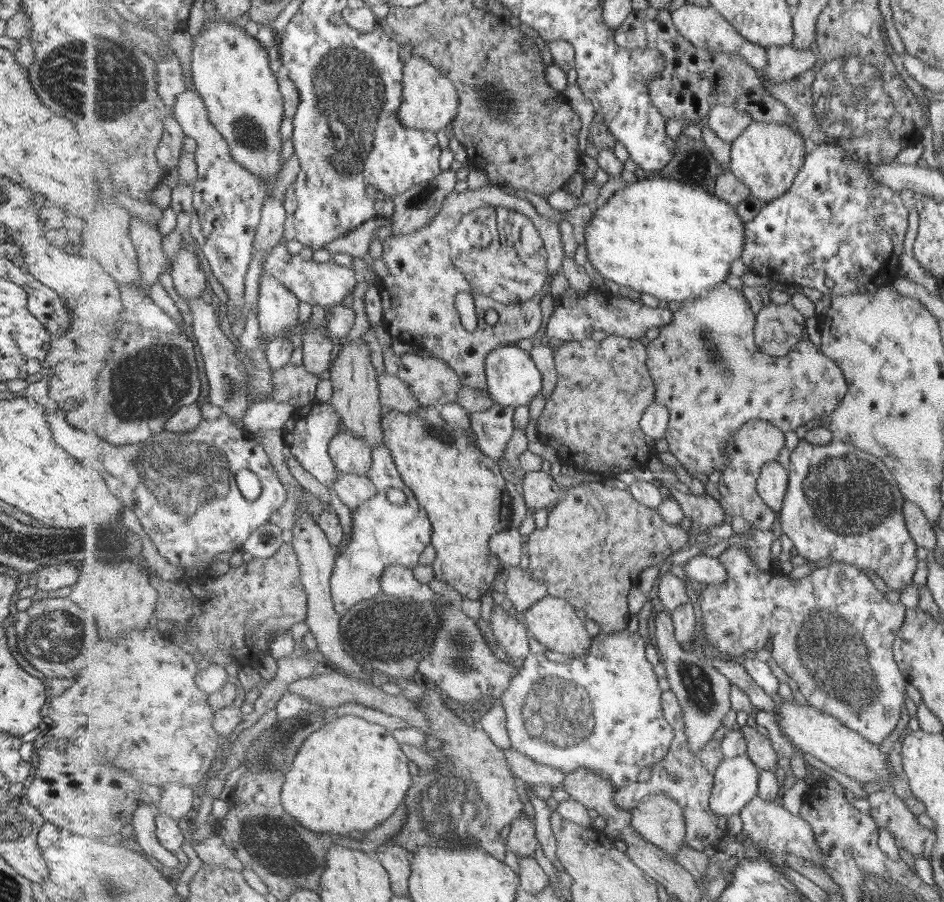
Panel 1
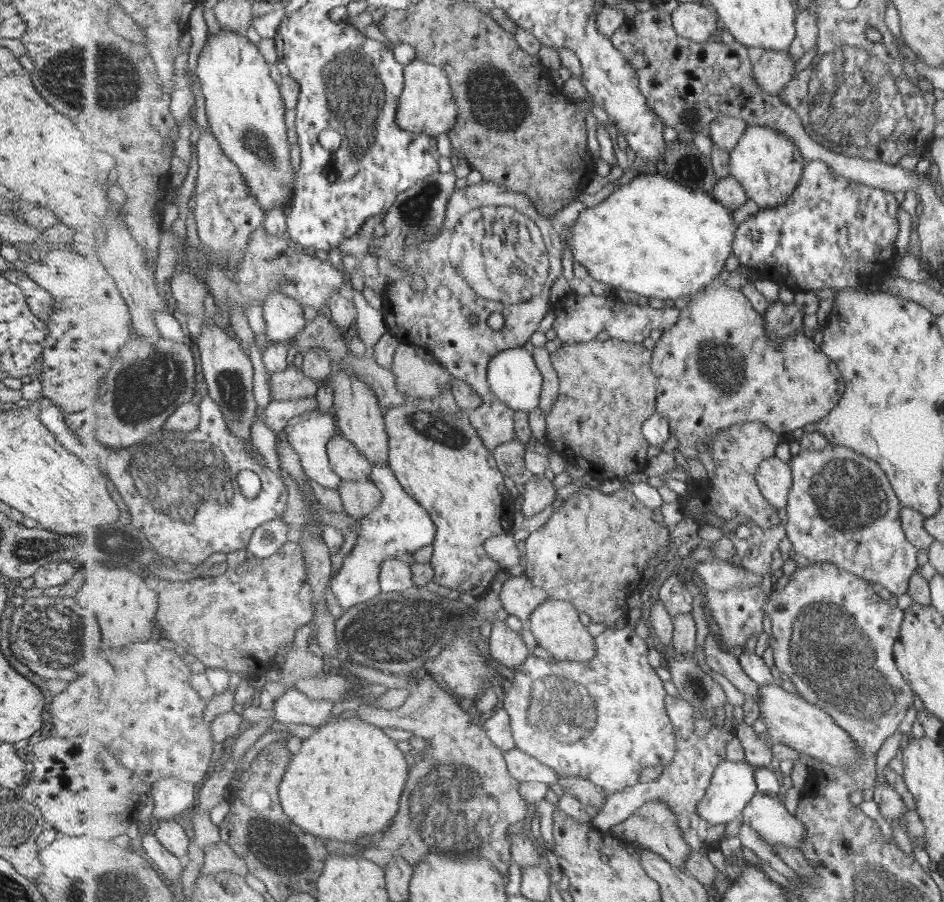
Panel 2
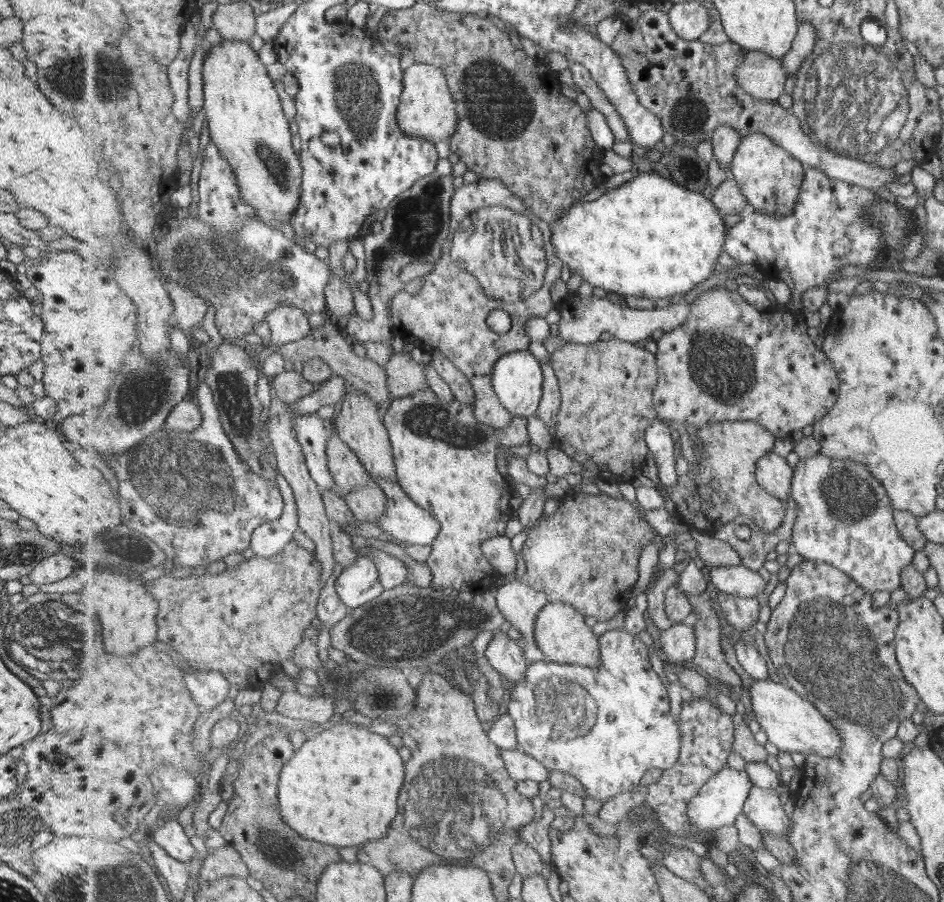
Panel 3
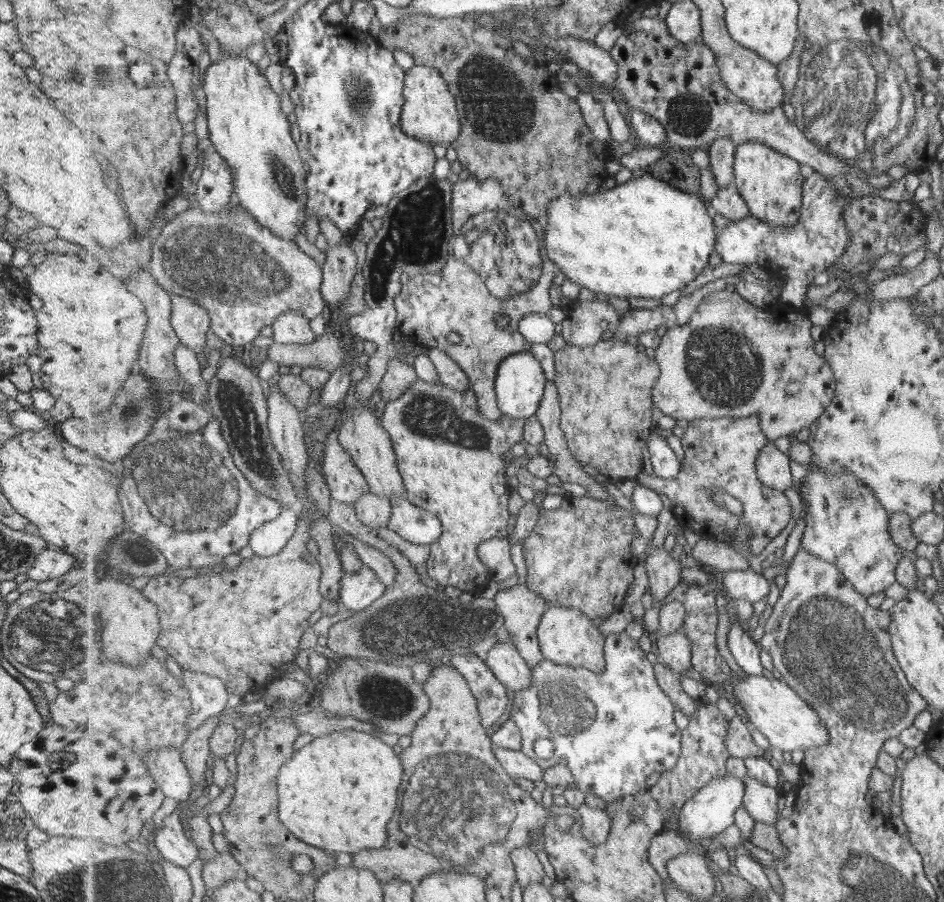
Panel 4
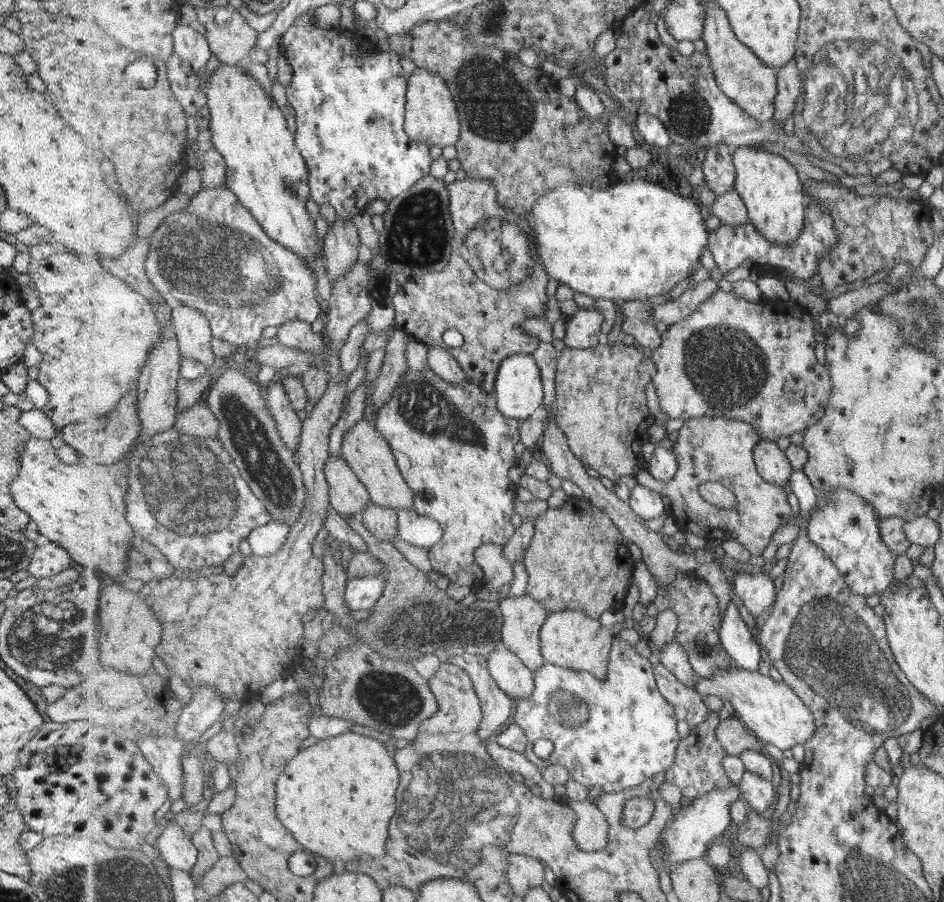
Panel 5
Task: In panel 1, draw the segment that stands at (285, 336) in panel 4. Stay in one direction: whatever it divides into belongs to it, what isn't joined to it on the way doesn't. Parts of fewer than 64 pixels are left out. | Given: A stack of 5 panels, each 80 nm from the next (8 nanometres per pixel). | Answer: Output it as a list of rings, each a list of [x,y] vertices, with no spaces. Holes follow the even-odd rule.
[[[262,276],[260,280],[260,289],[258,290],[258,312],[259,330],[267,338],[287,336],[289,333],[297,331],[301,324],[299,323],[299,302],[295,293],[287,286],[281,284],[280,280],[273,276]]]

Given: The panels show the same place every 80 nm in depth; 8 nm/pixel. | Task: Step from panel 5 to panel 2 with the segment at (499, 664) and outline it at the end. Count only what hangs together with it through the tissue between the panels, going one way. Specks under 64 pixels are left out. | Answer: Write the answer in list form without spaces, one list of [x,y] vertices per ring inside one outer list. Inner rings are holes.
[[[496,620],[491,626],[489,652],[495,663],[509,668],[519,668],[530,656],[530,649],[518,631],[511,630],[504,620]]]

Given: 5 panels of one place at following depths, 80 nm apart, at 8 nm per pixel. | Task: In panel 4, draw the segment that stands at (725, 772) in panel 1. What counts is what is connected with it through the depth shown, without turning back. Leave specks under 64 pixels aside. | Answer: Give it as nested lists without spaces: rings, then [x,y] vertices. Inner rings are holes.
[[[727,774],[721,780],[713,780],[704,786],[693,798],[690,798],[680,811],[677,832],[681,838],[685,838],[691,844],[704,845],[727,828],[735,824],[735,812],[744,806],[746,784],[741,778]]]

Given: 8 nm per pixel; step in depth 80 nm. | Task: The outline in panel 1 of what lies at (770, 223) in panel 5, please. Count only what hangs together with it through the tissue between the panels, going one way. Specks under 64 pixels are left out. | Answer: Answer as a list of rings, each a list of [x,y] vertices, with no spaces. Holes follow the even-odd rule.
[[[754,122],[731,144],[730,171],[738,176],[762,204],[781,198],[793,186],[806,163],[811,144],[793,127],[778,122]]]

